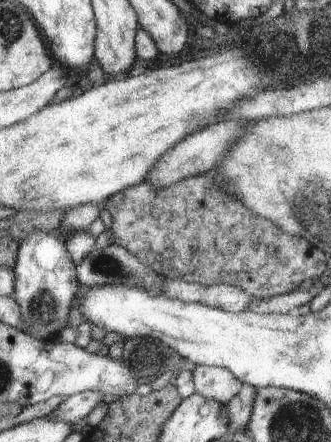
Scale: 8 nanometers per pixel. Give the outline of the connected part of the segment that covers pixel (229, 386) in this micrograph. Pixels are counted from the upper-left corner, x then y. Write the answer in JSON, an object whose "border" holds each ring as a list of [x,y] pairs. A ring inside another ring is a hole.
{"border":[[[196,365],[192,376],[196,393],[222,405],[238,394],[244,384],[230,369],[224,367]]]}

